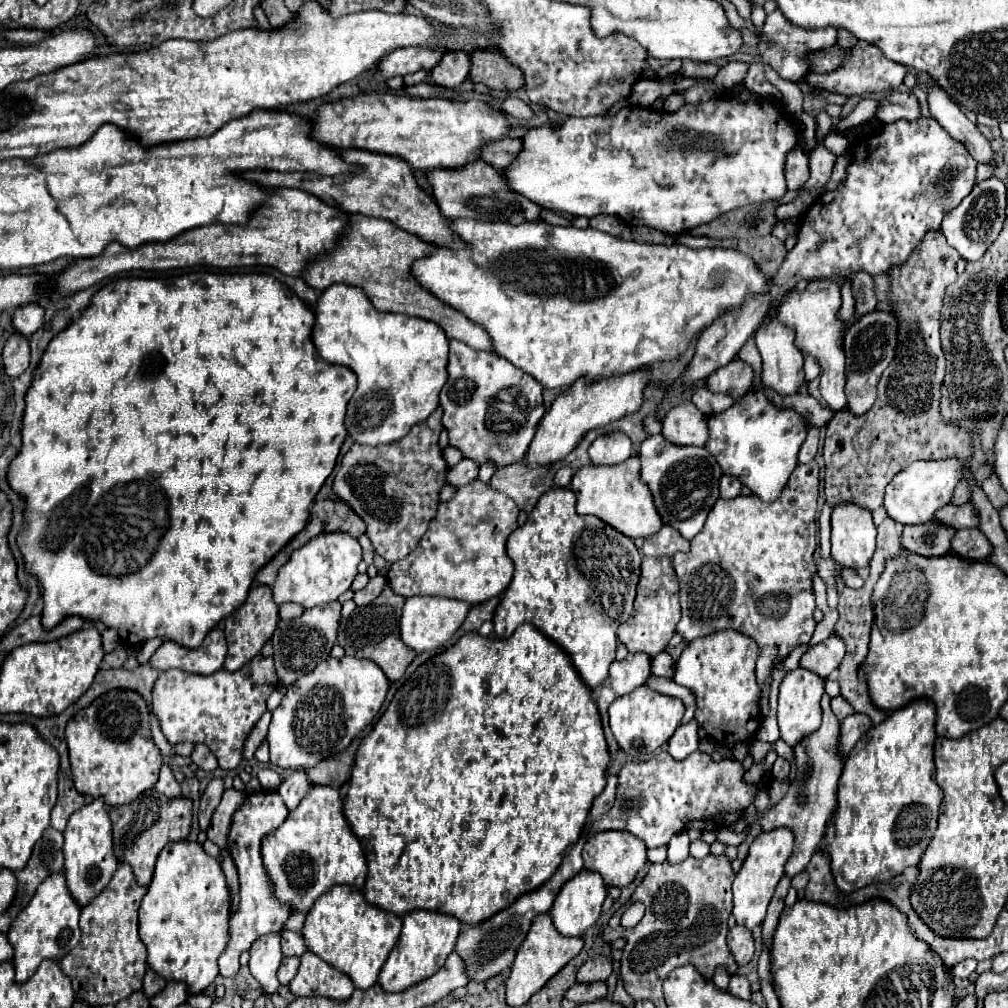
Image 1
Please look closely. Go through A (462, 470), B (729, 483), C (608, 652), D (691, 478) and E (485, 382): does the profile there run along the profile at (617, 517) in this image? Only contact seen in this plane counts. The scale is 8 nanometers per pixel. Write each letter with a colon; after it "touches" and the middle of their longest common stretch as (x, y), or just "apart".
A: apart
B: apart
C: touches (597, 516)
D: touches (649, 488)
E: apart

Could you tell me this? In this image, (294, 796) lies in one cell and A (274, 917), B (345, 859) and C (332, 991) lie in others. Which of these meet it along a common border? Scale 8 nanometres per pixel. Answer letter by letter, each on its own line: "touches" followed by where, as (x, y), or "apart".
A: touches (282, 800)
B: touches (301, 799)
C: apart

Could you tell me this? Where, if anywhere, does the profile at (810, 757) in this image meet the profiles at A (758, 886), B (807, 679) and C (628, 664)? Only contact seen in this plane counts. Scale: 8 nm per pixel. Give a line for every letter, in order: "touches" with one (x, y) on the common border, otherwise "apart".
A: touches (793, 844)
B: touches (820, 721)
C: apart

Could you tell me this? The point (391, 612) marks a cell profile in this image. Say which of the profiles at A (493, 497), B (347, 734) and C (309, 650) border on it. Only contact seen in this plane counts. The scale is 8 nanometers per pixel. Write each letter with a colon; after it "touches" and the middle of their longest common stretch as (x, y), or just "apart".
A: touches (396, 591)
B: touches (373, 661)
C: touches (337, 630)

